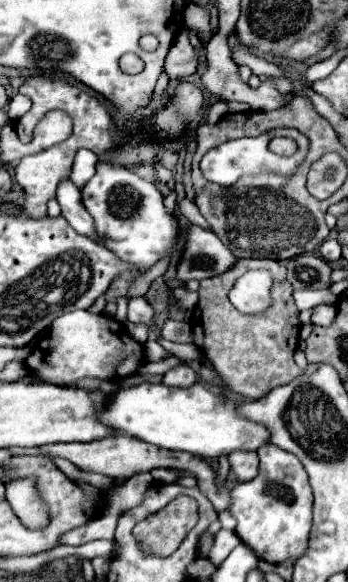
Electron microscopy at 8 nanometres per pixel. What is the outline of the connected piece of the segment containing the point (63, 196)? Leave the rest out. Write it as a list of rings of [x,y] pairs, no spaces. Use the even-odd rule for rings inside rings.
[[[64,178],[64,180],[58,184],[56,200],[58,200],[58,204],[62,206],[62,216],[68,220],[68,224],[70,224],[78,234],[90,236],[92,240],[98,242],[98,236],[96,236],[96,232],[94,232],[94,220],[92,220],[92,216],[88,214],[88,210],[86,210],[84,204],[82,204],[80,190],[76,188],[76,184],[74,184],[70,178]]]

